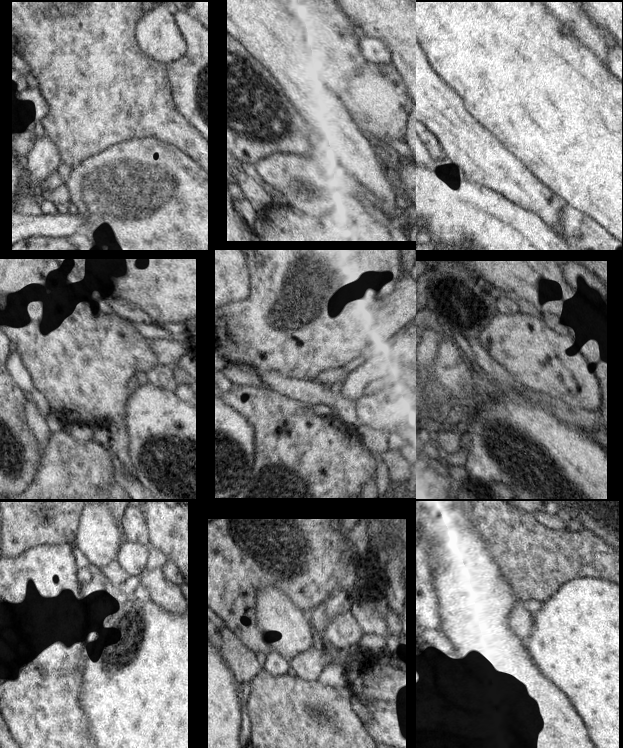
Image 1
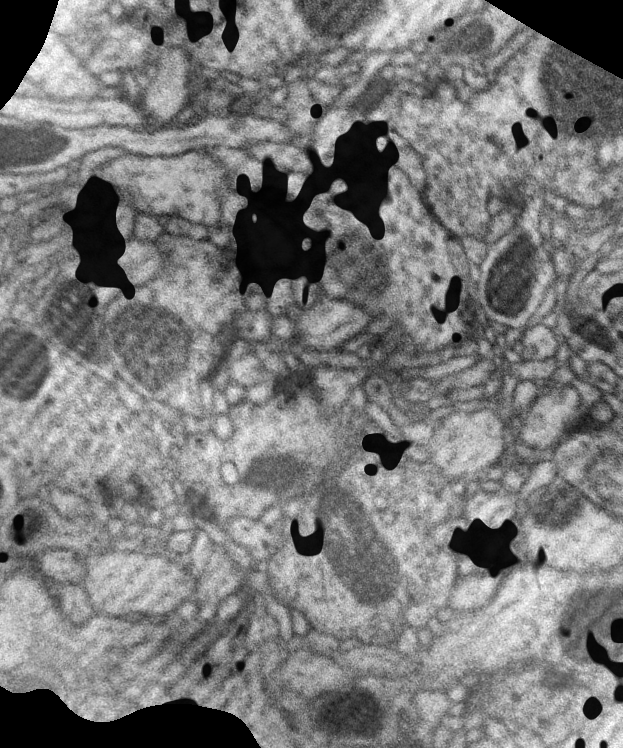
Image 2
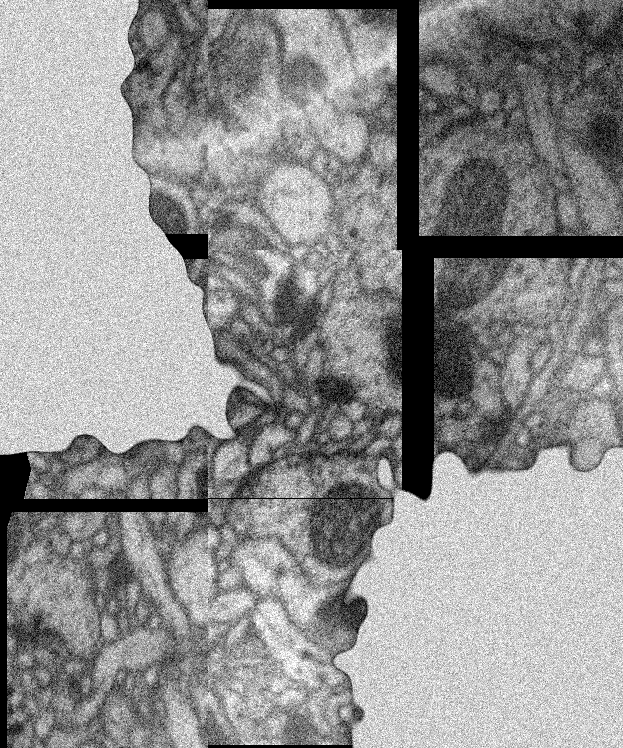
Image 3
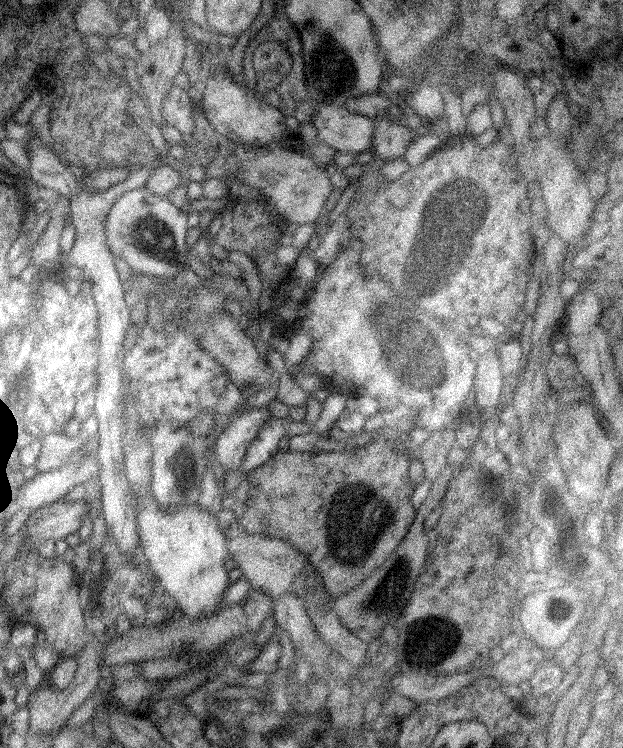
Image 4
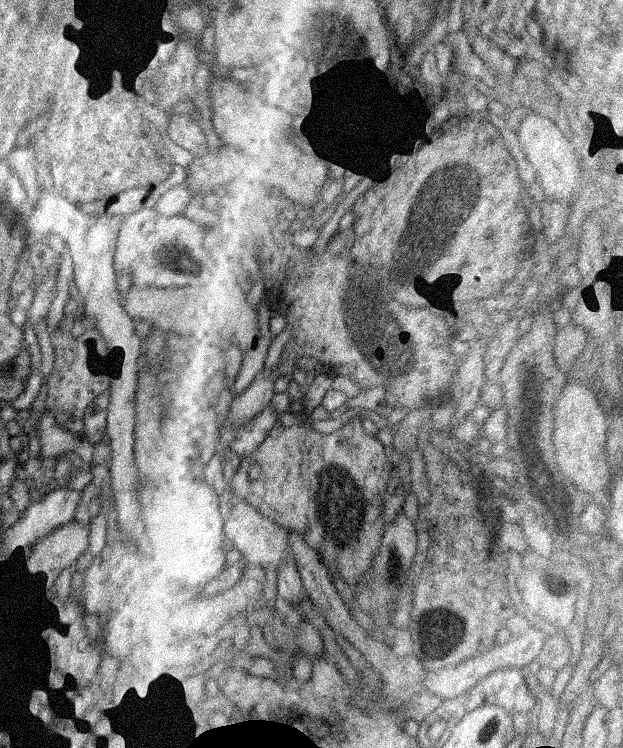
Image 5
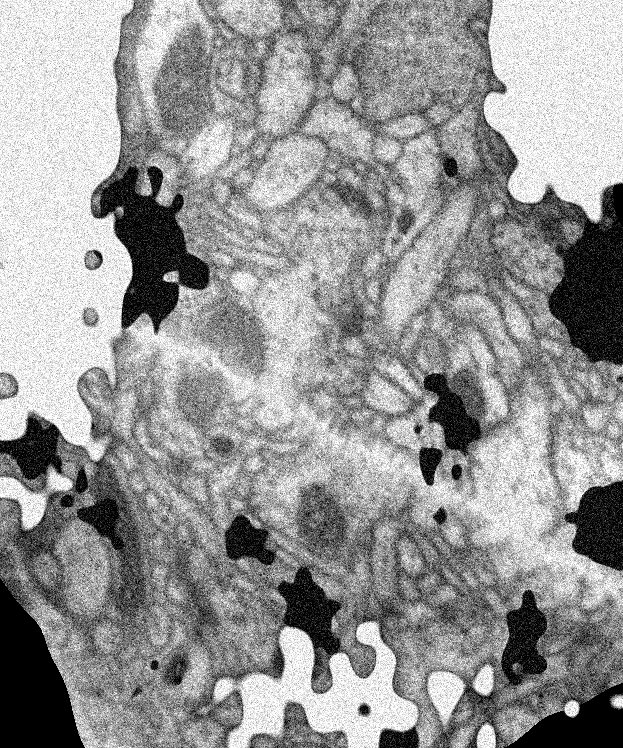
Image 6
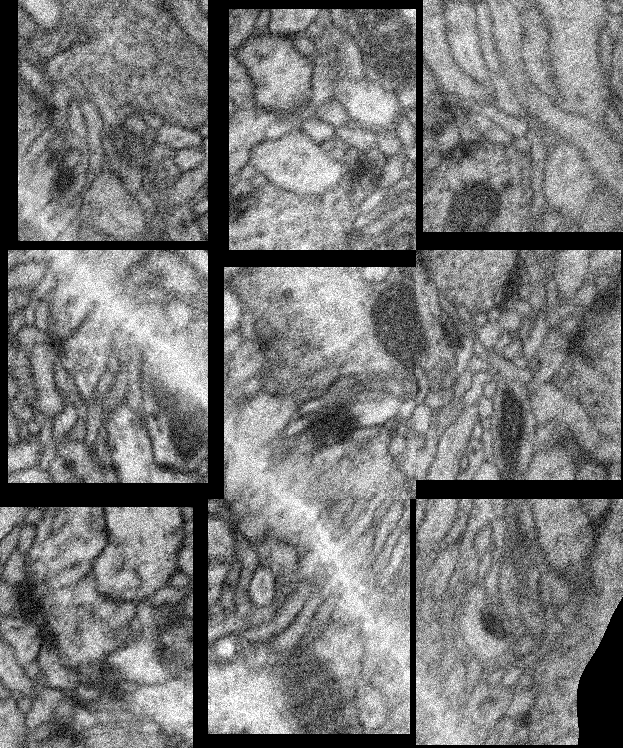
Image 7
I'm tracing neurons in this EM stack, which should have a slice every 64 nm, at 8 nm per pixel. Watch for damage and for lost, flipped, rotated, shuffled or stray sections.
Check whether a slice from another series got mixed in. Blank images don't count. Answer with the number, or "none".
1

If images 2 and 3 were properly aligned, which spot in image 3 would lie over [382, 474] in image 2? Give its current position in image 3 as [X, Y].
[376, 261]

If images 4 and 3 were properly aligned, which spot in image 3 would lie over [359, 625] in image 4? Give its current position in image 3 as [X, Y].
[343, 626]

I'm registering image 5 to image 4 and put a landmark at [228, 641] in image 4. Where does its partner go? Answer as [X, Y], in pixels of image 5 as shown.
[232, 619]

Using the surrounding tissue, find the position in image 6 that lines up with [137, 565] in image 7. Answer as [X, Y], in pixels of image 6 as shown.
[527, 500]

